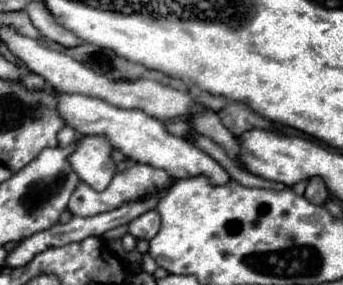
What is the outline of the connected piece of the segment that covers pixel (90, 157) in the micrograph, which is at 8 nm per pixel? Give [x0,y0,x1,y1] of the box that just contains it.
[67,136,115,192]

